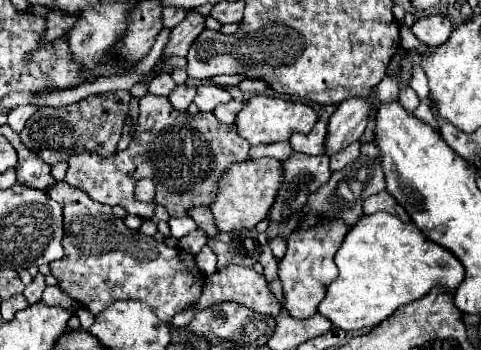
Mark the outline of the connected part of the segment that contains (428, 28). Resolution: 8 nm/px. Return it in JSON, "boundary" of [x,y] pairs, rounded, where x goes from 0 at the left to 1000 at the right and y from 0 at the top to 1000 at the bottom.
{"boundary":[[[886,46],[857,69],[857,91],[873,120],[902,137],[931,114],[940,91],[940,69],[927,46]]]}

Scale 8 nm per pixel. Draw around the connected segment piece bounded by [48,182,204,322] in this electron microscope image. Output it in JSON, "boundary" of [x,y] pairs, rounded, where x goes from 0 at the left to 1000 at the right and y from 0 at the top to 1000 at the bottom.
{"boundary":[[[137,520],[104,531],[100,554],[133,589],[133,737],[104,754],[108,783],[121,794],[125,823],[150,851],[158,851],[191,897],[208,897],[241,857],[279,851],[308,869],[337,920],[353,920],[362,897],[378,891],[378,880],[416,851],[424,783],[416,777],[403,726],[391,726],[383,714],[374,720],[374,709],[345,703],[341,691],[328,691],[320,674],[304,674],[287,657],[262,651],[258,634],[233,611],[229,589],[191,571],[179,549]]]}

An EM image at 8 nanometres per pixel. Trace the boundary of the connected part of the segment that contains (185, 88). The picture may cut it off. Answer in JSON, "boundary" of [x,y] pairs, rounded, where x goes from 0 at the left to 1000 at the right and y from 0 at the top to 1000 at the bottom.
{"boundary":[[[378,240],[378,246],[366,246],[366,257],[353,269],[353,291],[366,314],[387,314],[399,297],[403,274],[407,274],[407,246]]]}

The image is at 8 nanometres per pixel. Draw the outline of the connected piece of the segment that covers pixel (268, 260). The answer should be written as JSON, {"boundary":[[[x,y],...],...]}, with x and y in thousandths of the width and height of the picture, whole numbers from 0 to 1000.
{"boundary":[[[553,694],[545,700],[541,754],[547,760],[547,789],[553,789],[557,806],[565,806],[578,789],[578,754],[582,754],[582,743],[565,726]]]}

